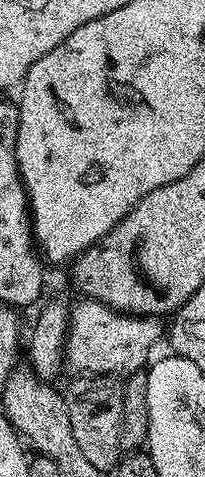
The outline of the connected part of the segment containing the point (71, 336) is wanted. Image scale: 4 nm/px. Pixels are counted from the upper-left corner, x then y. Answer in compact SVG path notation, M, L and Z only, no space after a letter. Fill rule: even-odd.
M82 298L79 301L79 304L76 302L70 304L70 328L66 331L64 353L65 367L71 368L74 374L115 378L125 378L131 376L133 372L143 371L151 359L150 351L157 346L161 336L163 339L163 321L157 316L132 316L128 312L118 312L115 308L109 308L107 304L102 304L98 300Z

